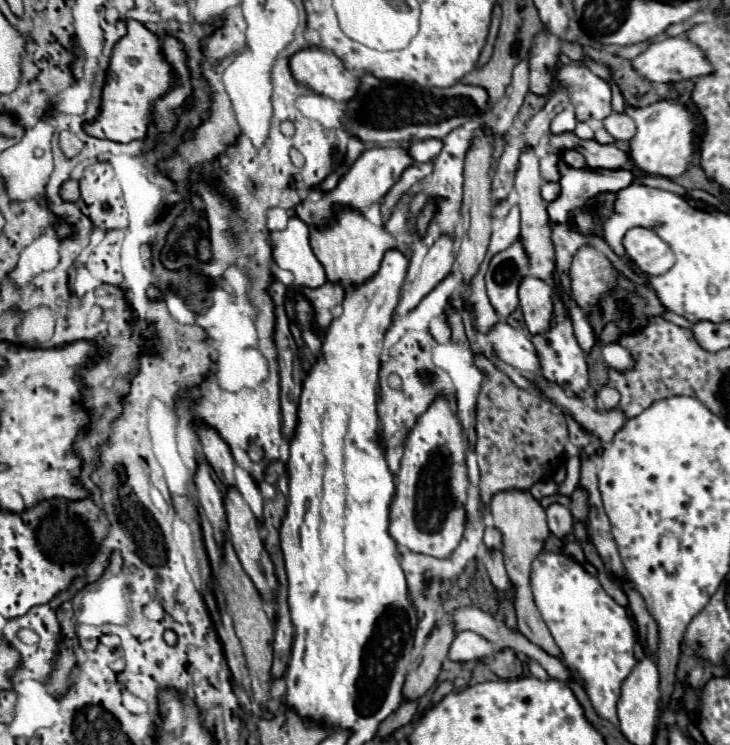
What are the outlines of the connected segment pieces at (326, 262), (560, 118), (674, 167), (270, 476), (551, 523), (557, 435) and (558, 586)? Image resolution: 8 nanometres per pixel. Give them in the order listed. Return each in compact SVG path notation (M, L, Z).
M340 212L340 216L336 216L336 220L328 224L328 228L312 228L310 244L318 262L324 266L326 280L332 284L342 284L344 288L360 286L366 280L370 280L378 272L380 262L388 250L400 250L406 256L410 256L412 252L408 244L400 242L384 228L370 224L364 216L360 216L360 212Z
M566 108L566 110L562 110L554 120L552 120L552 124L550 124L550 134L564 134L564 132L574 132L574 128L576 128L576 124L578 124L580 120L576 118L576 114L574 114L574 110L572 108Z
M658 100L650 106L628 106L626 114L636 122L636 136L630 140L630 156L634 164L646 174L660 174L666 178L682 176L692 164L698 146L698 120L678 100Z
M272 462L268 468L266 468L266 482L268 484L278 484L280 476L286 472L286 466L282 462Z
M552 504L548 506L546 514L548 514L548 528L554 536L566 538L568 534L574 534L574 518L566 506Z
M476 354L476 366L484 374L476 406L476 442L480 468L480 502L488 510L494 494L504 490L530 490L536 482L554 478L554 470L562 464L568 428L562 410L552 402L540 398L532 390L518 388L486 354Z
M540 552L532 562L530 582L534 602L544 616L562 658L584 680L584 690L598 716L618 726L616 704L620 700L620 686L636 664L632 652L632 622L626 608L618 606L602 590L596 576L590 576L576 560L564 554Z

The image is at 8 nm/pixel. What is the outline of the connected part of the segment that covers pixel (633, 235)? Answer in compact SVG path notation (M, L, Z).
M632 228L626 232L622 244L624 256L620 256L620 260L626 266L628 262L634 262L640 274L660 276L676 262L672 248L656 234L654 228Z

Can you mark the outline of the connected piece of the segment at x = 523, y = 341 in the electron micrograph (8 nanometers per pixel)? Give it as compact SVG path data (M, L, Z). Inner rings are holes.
M500 324L492 336L488 336L488 342L494 346L496 354L518 368L522 374L540 374L540 360L536 354L536 346L532 344L530 336L524 330L512 328L510 324Z

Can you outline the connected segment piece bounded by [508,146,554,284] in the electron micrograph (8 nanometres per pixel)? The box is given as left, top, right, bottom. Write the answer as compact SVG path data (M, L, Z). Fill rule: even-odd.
M528 146L518 160L518 170L514 177L513 191L508 199L518 201L518 208L522 212L522 240L524 240L524 248L532 260L532 268L530 274L538 276L542 280L546 280L548 284L552 282L552 270L554 270L554 246L550 240L550 232L552 232L552 224L548 220L548 212L546 212L546 202L540 196L540 186L542 186L542 176L540 176L540 168L538 168L538 156L536 150L532 146Z

